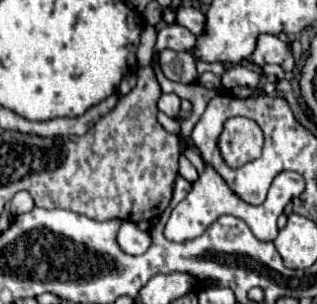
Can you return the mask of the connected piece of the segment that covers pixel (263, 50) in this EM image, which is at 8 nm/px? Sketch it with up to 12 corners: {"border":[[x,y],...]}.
{"border":[[261,35],[251,55],[255,65],[281,65],[289,45],[273,35]]}

